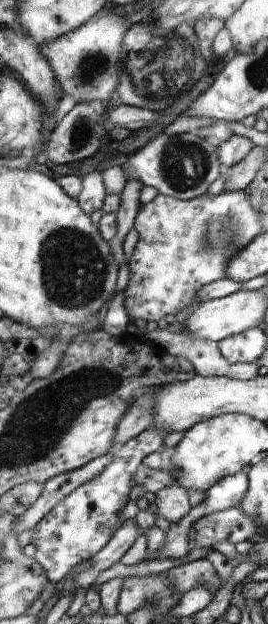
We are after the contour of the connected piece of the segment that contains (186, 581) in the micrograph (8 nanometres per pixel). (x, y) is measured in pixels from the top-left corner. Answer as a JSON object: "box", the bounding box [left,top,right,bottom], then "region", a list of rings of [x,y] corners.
{"box":[167,559,223,593],"region":[[[200,559],[182,566],[176,566],[167,571],[169,581],[177,585],[183,593],[187,593],[191,587],[205,585],[211,593],[216,593],[223,585],[213,565],[207,559]]]}

